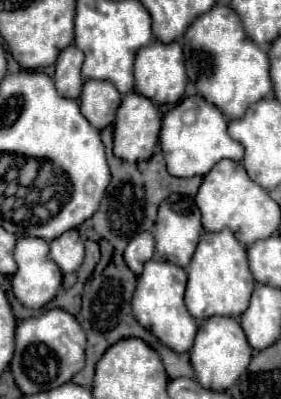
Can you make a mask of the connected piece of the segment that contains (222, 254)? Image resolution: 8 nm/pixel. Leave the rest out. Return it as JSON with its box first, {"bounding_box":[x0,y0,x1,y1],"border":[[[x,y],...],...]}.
{"bounding_box":[185,231,255,319],"border":[[[233,231],[205,233],[185,271],[189,275],[185,305],[195,319],[207,319],[213,315],[241,317],[245,313],[245,307],[249,307],[255,279],[249,271],[247,251],[245,247],[241,247],[241,243],[237,243]]]}

